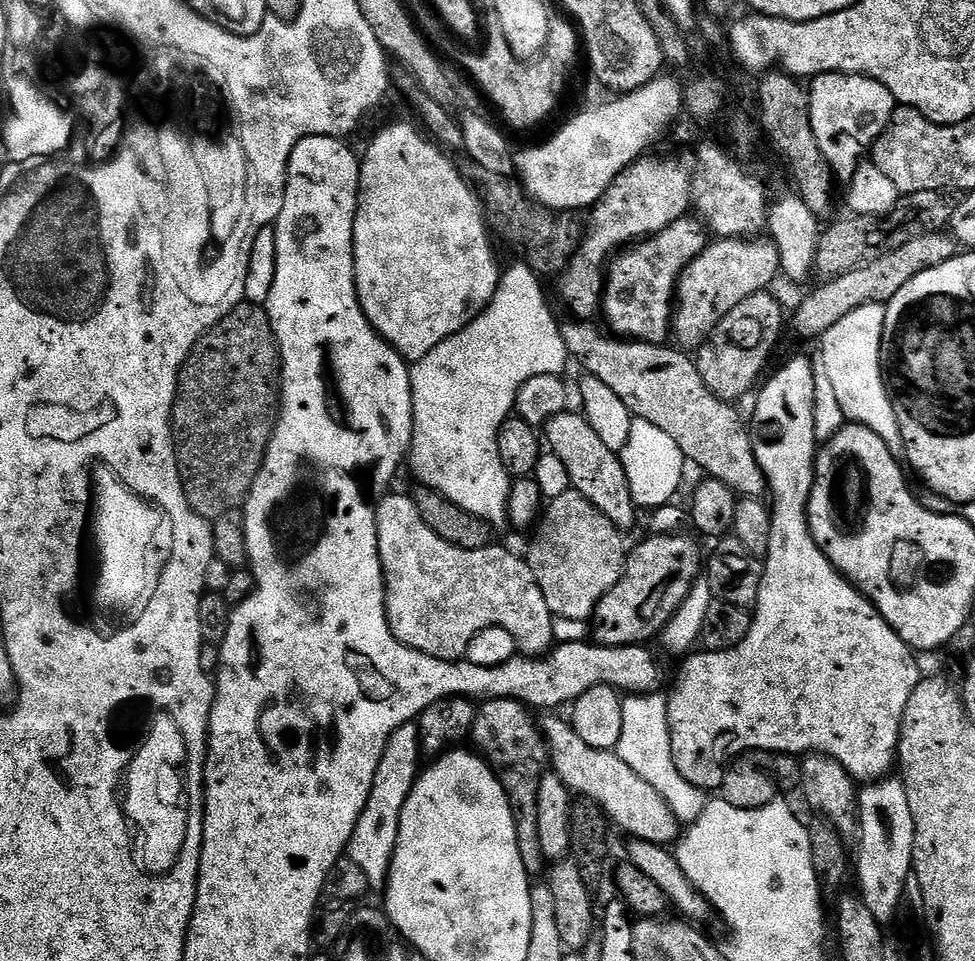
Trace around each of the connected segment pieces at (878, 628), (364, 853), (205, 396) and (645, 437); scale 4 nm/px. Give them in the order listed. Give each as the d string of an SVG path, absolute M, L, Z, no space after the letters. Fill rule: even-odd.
M796 356L788 360L772 377L769 375L763 381L759 389L760 397L756 400L756 413L750 416L750 431L752 434L752 445L758 458L758 464L762 466L764 476L768 480L768 492L770 507L772 510L772 529L770 530L770 550L764 560L764 577L760 593L752 612L752 625L750 634L738 646L728 648L724 652L713 652L711 650L700 650L689 655L688 660L680 668L680 677L676 680L672 692L668 696L668 725L670 726L670 742L674 754L674 766L678 766L678 774L686 778L694 786L705 790L719 789L720 783L724 781L724 769L730 761L746 752L758 751L769 754L811 754L821 752L823 756L833 756L857 782L875 782L885 779L888 772L893 771L898 760L898 749L900 747L900 727L906 710L906 702L910 702L910 694L916 689L916 685L922 679L920 668L916 665L917 657L913 649L909 648L906 642L902 642L900 635L889 626L880 612L870 601L864 597L855 584L848 581L848 577L830 563L826 554L814 542L814 538L808 529L808 499L814 486L816 477L816 453L818 441L816 438L816 427L814 426L814 408L816 406L816 387L814 386L813 361L807 360L804 356Z
M419 723L403 724L401 728L394 730L382 754L382 762L378 762L378 774L374 778L370 798L358 818L358 826L354 826L354 834L348 843L347 859L358 862L360 869L366 873L369 889L383 889L388 883L390 866L398 842L398 830L402 822L402 806L406 806L406 798L410 798L412 787L416 785L416 777L422 771L420 760L422 761Z
M241 302L229 316L224 316L194 346L188 355L188 361L180 368L180 377L176 383L176 401L172 407L172 441L176 444L176 459L180 461L180 478L184 481L184 493L188 505L197 514L205 518L215 518L235 508L243 509L254 478L264 464L264 455L268 449L270 438L276 432L276 418L280 414L280 390L282 387L282 369L280 367L280 343L272 329L272 319L268 316L267 307L258 304Z
M633 419L629 441L624 451L619 453L619 458L624 463L626 478L630 482L630 494L637 509L655 510L677 499L676 491L684 480L686 461L682 450L678 450L678 442L674 442L674 438L669 438L663 430L658 430L658 426L645 420Z

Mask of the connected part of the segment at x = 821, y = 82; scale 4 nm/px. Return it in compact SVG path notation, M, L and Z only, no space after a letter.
M831 72L815 77L808 88L810 120L815 137L821 146L826 162L841 181L851 180L854 170L871 153L876 139L892 123L892 113L898 105L896 99L878 82L869 76L851 76Z

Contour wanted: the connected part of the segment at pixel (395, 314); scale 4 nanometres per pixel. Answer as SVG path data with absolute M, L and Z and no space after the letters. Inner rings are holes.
M392 124L384 128L372 140L368 153L363 153L360 166L360 199L356 202L356 221L354 222L354 258L356 259L356 296L360 300L366 318L375 330L399 356L409 362L426 358L434 346L446 342L446 338L457 336L467 324L474 322L488 308L488 303L500 286L502 267L496 261L496 248L492 245L492 236L488 233L489 221L486 219L483 204L475 188L465 180L457 161L451 160L449 153L429 138L421 129L412 124Z

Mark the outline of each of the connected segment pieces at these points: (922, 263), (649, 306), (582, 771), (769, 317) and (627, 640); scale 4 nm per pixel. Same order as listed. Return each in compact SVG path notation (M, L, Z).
M951 231L922 234L922 238L914 238L911 242L906 242L906 246L898 246L898 250L890 250L890 254L878 258L878 262L870 262L858 270L850 270L850 274L842 274L842 278L817 283L817 288L797 306L796 313L793 316L791 313L790 328L802 339L815 341L824 336L830 326L842 322L846 314L858 310L858 306L887 305L894 294L898 294L898 290L906 286L906 282L918 278L922 270L934 270L934 266L942 266L942 262L950 262L956 255L958 245Z
M685 218L674 222L657 236L650 236L623 249L611 261L606 272L602 316L608 319L607 327L620 338L664 344L674 328L674 301L680 275L709 243L710 236L705 225L699 219Z
M560 714L541 715L538 723L548 744L551 771L556 773L571 793L592 800L608 815L615 827L617 824L622 831L629 832L629 837L665 846L675 845L679 841L682 825L666 798L662 798L662 794L658 794L658 790L654 790L646 778L634 774L634 770L622 762L617 752L589 746L579 736L578 730L574 730L571 719L564 717L563 720Z
M765 290L738 302L738 306L734 306L734 310L722 318L720 325L695 353L694 359L698 374L702 374L702 382L706 382L706 386L719 400L740 402L736 400L742 399L752 387L755 389L761 383L765 375L764 367L780 340L780 331L786 328L786 312L784 316L772 294Z
M652 534L649 540L644 540L636 549L626 556L626 567L620 581L613 586L598 602L596 612L590 621L590 632L595 643L602 646L647 645L663 633L664 628L674 618L674 614L686 602L690 590L702 576L702 556L700 548L688 536L681 534Z

